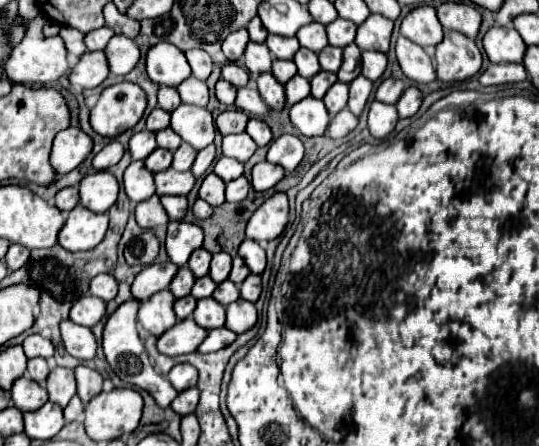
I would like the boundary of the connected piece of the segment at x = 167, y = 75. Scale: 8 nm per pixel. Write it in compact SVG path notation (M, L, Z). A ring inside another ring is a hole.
M158 43L148 51L146 71L154 83L168 87L178 87L192 73L184 53L172 43Z

